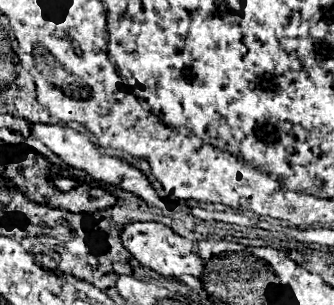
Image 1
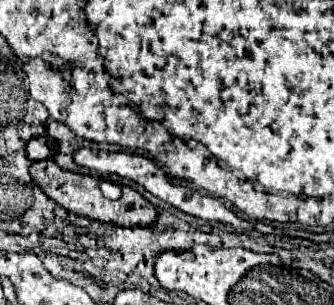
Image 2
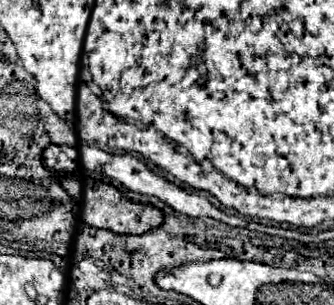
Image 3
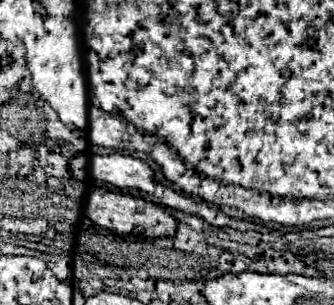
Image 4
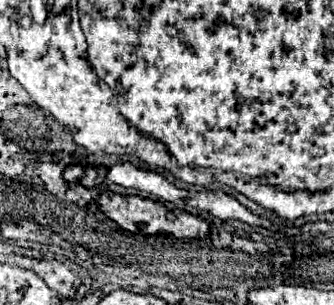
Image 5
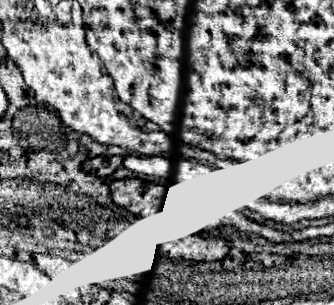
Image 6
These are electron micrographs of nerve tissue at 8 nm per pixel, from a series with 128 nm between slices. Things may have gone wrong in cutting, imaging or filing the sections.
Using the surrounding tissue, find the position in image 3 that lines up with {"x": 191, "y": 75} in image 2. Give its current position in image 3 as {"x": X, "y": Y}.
{"x": 179, "y": 74}

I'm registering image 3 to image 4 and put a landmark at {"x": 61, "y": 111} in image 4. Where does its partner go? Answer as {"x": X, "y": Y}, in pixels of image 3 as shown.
{"x": 62, "y": 112}

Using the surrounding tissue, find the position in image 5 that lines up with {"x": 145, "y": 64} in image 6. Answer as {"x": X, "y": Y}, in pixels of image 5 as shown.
{"x": 142, "y": 71}

